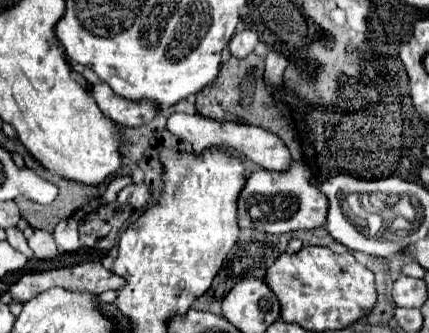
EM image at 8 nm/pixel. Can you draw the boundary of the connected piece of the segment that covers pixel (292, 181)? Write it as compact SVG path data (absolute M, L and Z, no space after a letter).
M295 162L291 170L287 170L285 174L263 170L263 168L253 172L247 178L245 188L237 198L239 228L263 230L267 234L317 228L325 222L325 214L327 214L325 194L321 194L315 186L307 182L307 166L303 162Z

